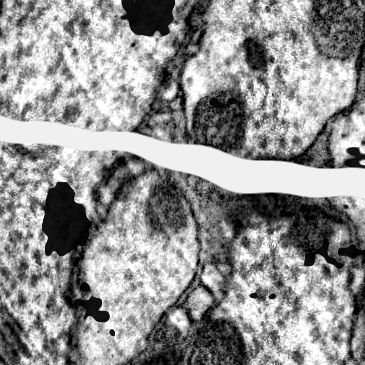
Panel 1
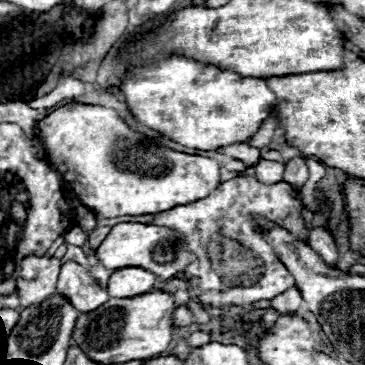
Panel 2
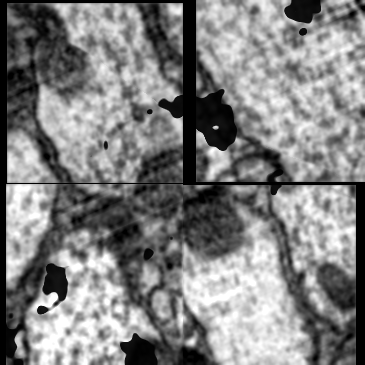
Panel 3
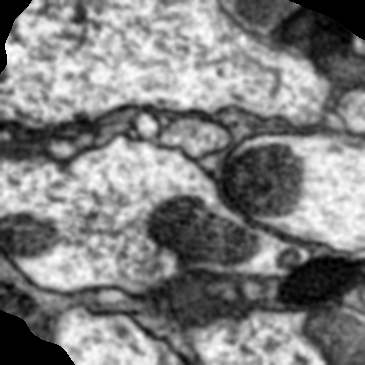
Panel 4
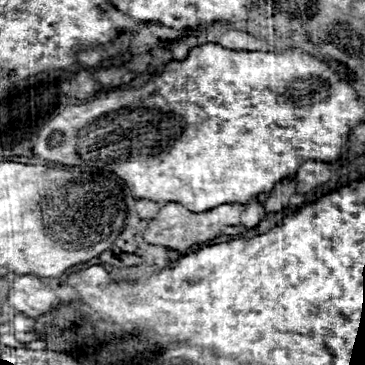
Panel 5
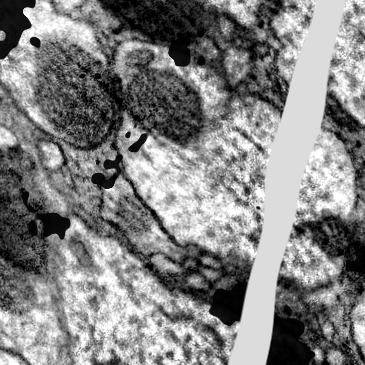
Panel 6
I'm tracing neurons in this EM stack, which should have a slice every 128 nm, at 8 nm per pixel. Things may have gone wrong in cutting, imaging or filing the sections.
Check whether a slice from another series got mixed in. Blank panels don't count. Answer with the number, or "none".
2

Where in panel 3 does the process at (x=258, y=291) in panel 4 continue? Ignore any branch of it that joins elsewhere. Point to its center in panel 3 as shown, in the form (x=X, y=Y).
(x=162, y=302)

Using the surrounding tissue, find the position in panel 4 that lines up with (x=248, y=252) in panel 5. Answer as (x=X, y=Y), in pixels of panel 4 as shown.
(x=144, y=96)

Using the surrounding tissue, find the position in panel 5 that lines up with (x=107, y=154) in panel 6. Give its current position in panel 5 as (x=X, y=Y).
(x=125, y=212)

